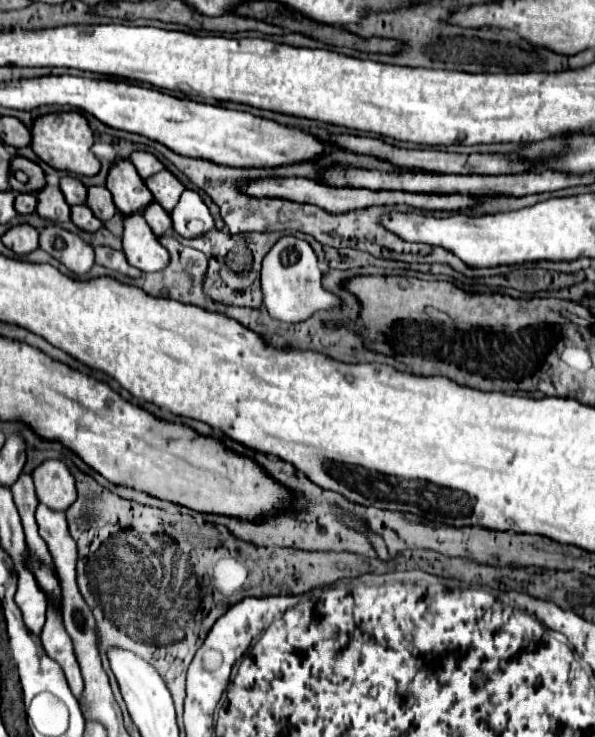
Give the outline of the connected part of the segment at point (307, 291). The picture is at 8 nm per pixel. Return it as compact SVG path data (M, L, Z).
M281 236L279 242L267 252L261 268L263 304L275 320L301 322L317 310L339 306L339 298L321 286L321 268L313 248L295 236Z

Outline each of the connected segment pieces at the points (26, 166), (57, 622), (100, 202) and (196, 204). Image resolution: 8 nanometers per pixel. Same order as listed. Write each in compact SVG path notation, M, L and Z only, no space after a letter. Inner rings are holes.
M13 156L11 158L11 168L23 170L27 174L27 178L29 178L27 184L21 184L21 182L15 180L15 176L9 176L9 184L11 184L11 188L15 192L31 192L33 194L33 192L39 192L45 186L43 170L35 162L31 162L31 160L23 158L23 156Z
M49 604L49 608L47 608L47 622L41 632L41 644L45 646L47 656L51 660L57 660L57 664L61 664L61 670L67 678L67 684L69 684L73 696L77 700L81 700L83 676L81 676L79 662L73 652L71 638L63 628L63 620L61 620L61 612L59 612L57 604Z
M91 186L91 188L87 188L85 204L93 210L93 214L101 222L107 222L117 212L117 208L113 204L113 198L111 198L111 192L105 186Z
M185 190L169 216L173 220L173 230L183 238L203 236L215 226L209 208L195 190Z

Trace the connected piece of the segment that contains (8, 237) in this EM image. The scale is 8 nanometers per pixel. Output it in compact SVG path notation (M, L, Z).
M19 224L19 226L13 226L9 228L1 240L7 248L13 248L15 254L27 254L27 252L33 252L39 248L39 240L37 240L37 230L29 224Z

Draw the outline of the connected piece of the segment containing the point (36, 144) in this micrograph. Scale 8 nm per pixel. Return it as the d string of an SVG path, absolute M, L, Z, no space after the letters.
M59 112L59 114L45 114L39 116L31 126L31 148L33 152L47 162L49 166L57 170L65 170L71 174L83 174L93 176L99 172L101 164L91 152L93 146L93 132L87 124L87 120L79 112Z

